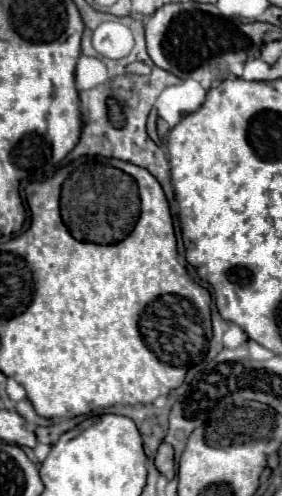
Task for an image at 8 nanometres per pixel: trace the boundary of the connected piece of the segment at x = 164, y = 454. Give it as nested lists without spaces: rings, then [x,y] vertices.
[[[162,442],[160,448],[158,448],[158,452],[156,452],[154,464],[156,464],[156,468],[158,468],[160,474],[164,474],[168,480],[172,480],[176,476],[176,472],[174,472],[174,450],[172,450],[172,446],[168,446],[166,442]]]

